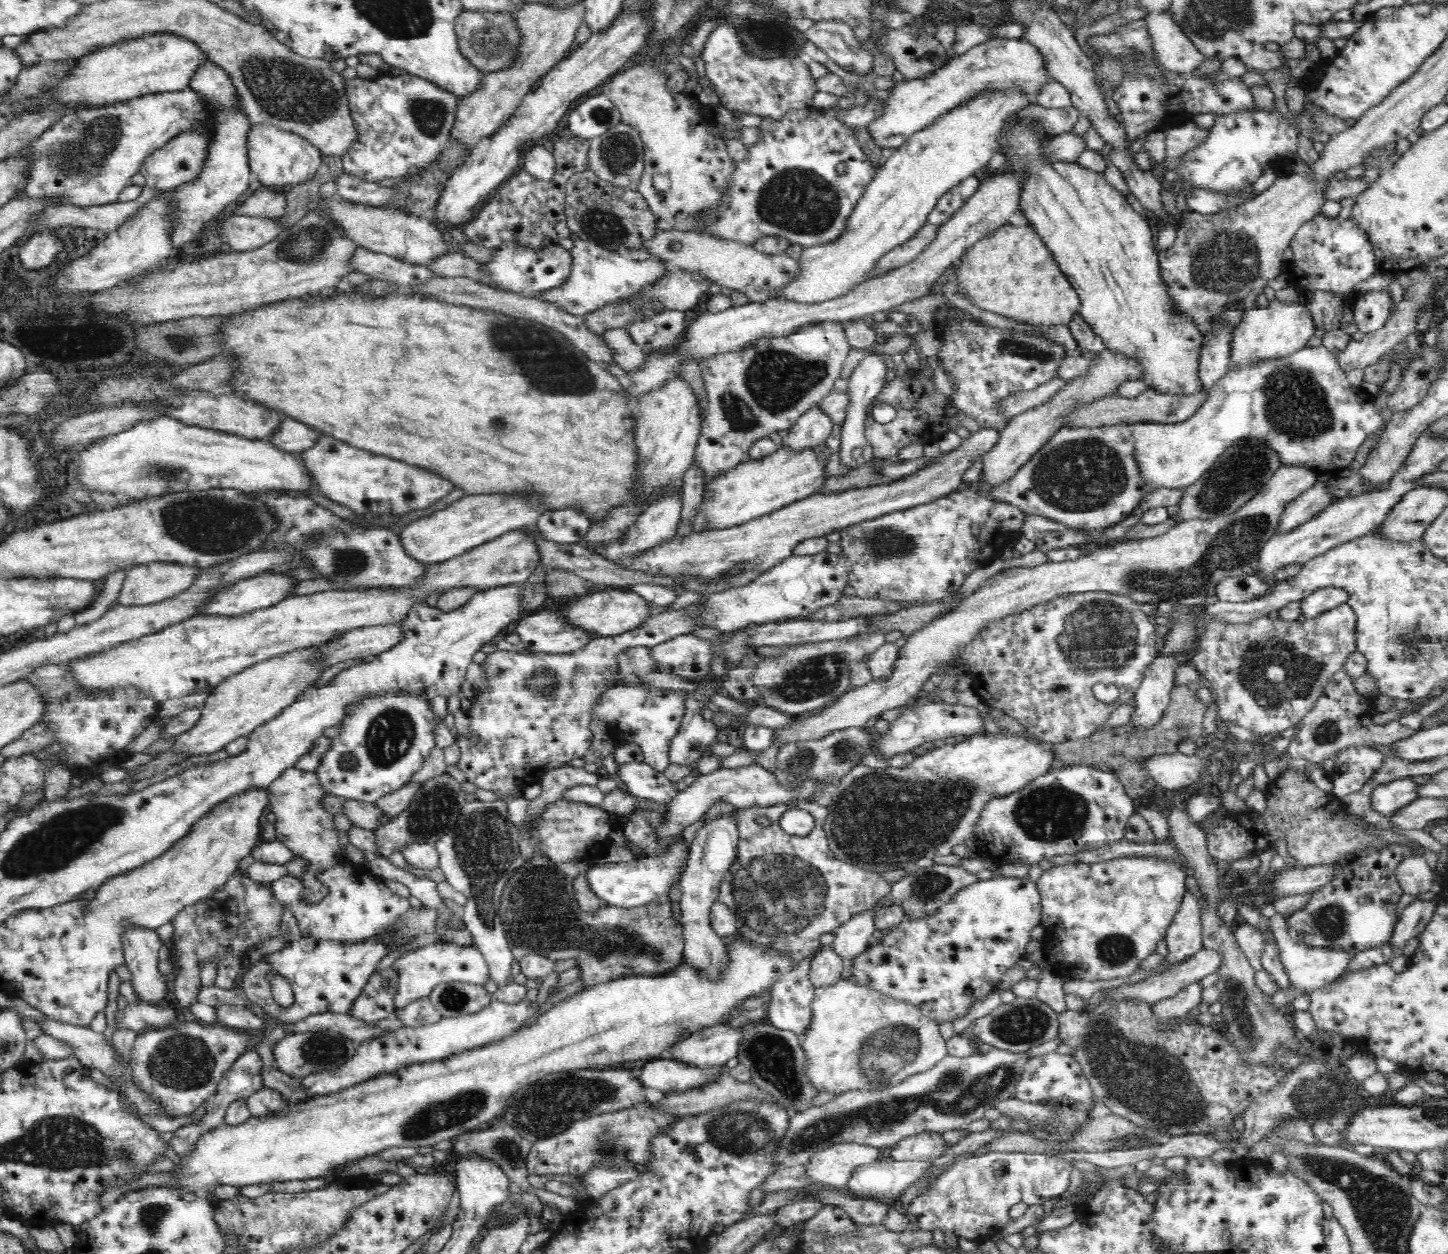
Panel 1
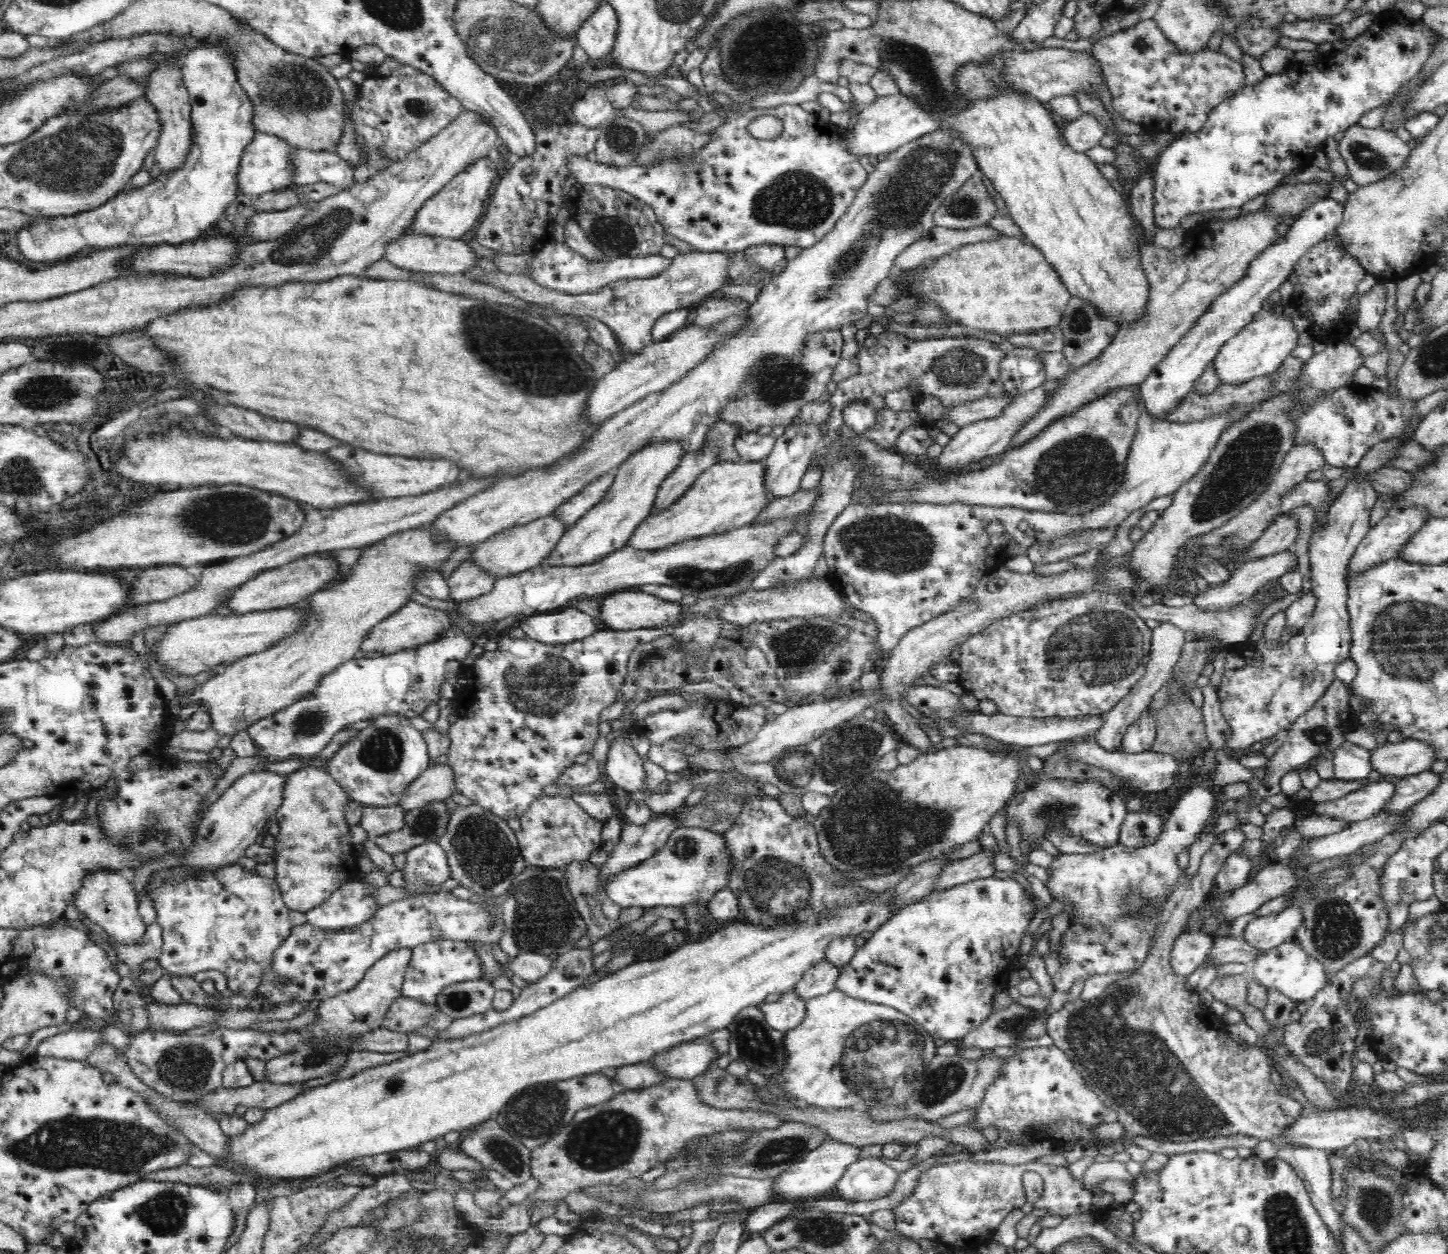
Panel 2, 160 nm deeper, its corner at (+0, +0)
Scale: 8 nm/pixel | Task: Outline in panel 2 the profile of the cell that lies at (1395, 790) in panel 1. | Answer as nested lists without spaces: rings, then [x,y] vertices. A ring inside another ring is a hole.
[[[1382,779],[1356,790],[1340,800],[1316,803],[1313,812],[1330,816],[1335,820],[1346,820],[1349,823],[1366,820],[1379,815],[1383,811],[1382,806],[1390,798],[1394,798],[1394,792],[1396,792],[1395,783]]]

